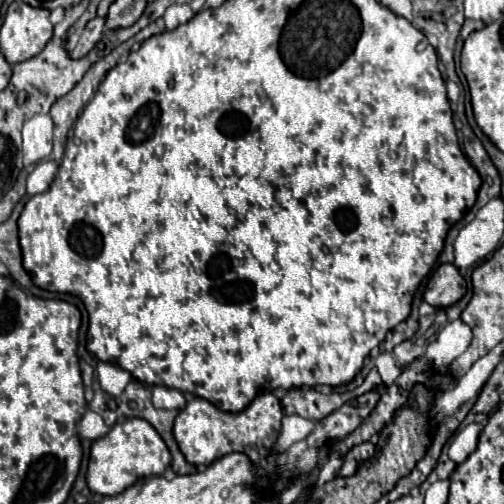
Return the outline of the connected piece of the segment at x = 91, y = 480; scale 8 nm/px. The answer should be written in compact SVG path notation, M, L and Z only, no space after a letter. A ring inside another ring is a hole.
M134 417L116 423L108 431L108 435L92 443L86 481L90 491L108 497L112 493L120 493L120 489L126 489L128 485L132 485L132 481L140 481L140 477L150 477L152 473L164 473L170 461L172 461L170 451L162 441L162 437L158 435L158 431L148 421Z

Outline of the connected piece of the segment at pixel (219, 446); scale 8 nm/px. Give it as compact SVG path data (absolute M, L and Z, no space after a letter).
M272 391L260 393L244 411L224 413L216 409L210 401L202 397L192 397L186 407L174 419L174 437L186 461L194 465L210 465L218 457L224 457L234 451L246 453L254 463L266 459L274 441L278 439L282 423L282 405L272 395Z

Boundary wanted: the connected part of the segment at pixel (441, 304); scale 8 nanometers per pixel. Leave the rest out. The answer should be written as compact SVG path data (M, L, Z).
M450 263L440 265L426 283L424 301L436 309L446 309L454 305L466 293L466 281L458 273L458 269Z

